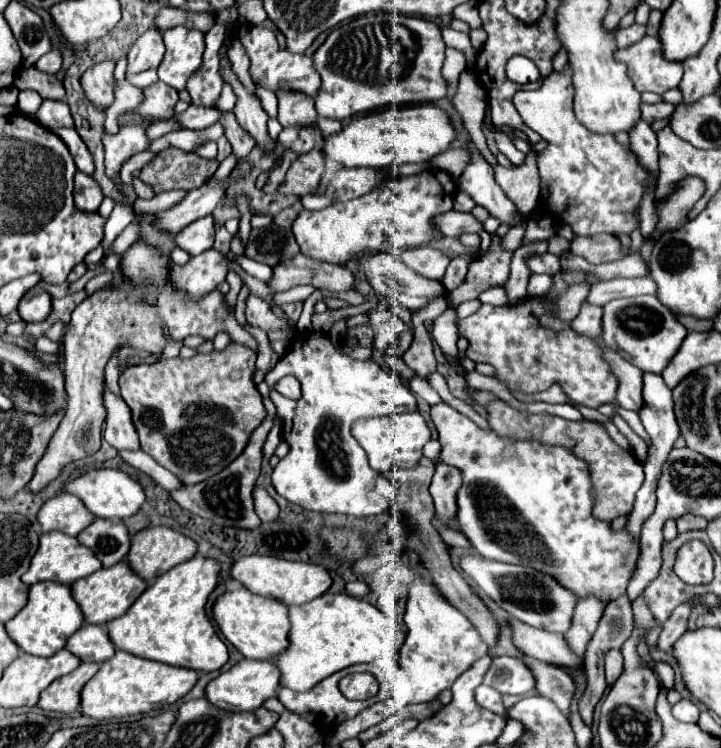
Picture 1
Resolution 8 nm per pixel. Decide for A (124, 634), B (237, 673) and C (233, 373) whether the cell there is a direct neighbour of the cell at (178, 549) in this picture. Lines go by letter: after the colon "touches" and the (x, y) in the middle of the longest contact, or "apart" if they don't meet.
A: touches (171, 568)
B: apart
C: apart

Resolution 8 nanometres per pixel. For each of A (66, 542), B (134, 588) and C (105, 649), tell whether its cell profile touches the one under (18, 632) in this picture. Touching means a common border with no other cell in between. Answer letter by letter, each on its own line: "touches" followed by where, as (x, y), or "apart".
A: touches (51, 580)
B: touches (77, 604)
C: touches (72, 635)

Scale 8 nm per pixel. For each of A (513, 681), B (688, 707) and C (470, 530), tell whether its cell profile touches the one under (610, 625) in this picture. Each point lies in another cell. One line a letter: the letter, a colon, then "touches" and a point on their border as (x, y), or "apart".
A: apart
B: apart
C: touches (617, 598)

